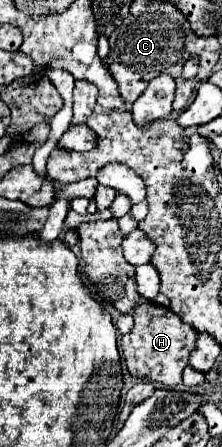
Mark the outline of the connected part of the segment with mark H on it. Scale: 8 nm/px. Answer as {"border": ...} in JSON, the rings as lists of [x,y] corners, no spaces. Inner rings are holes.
{"border":[[[152,302],[138,304],[132,312],[134,328],[122,336],[122,352],[130,376],[140,380],[158,382],[164,388],[172,390],[182,384],[182,372],[188,366],[190,352],[196,344],[196,330],[180,320],[170,308],[154,306]]]}

